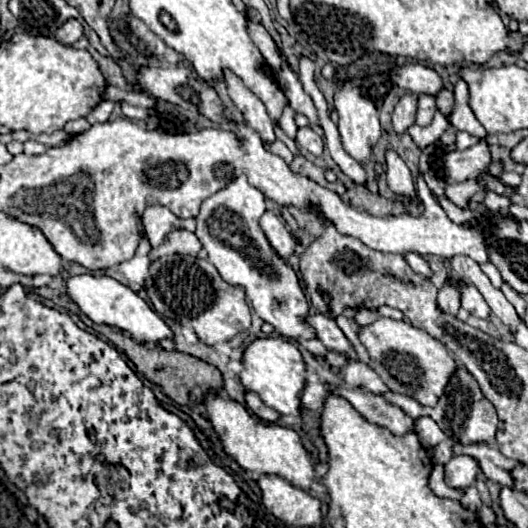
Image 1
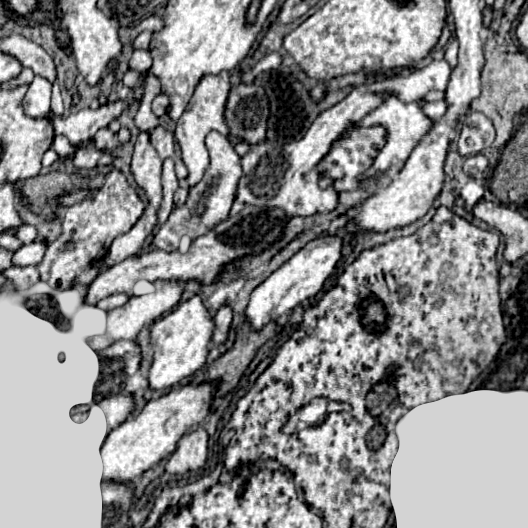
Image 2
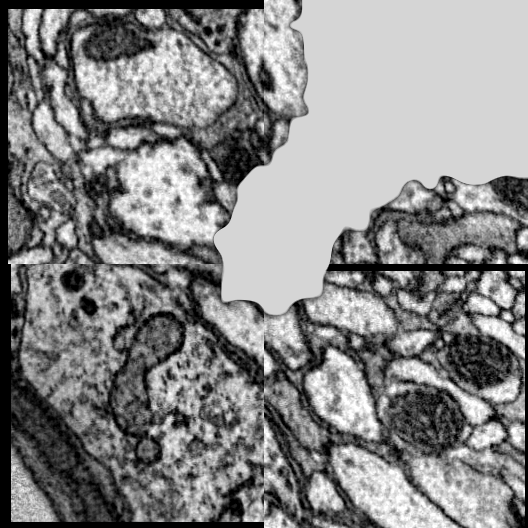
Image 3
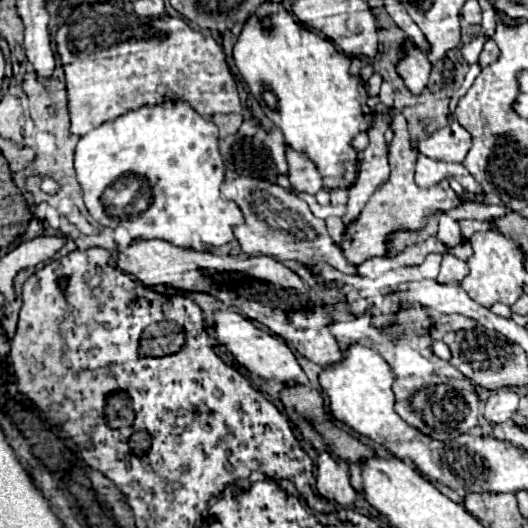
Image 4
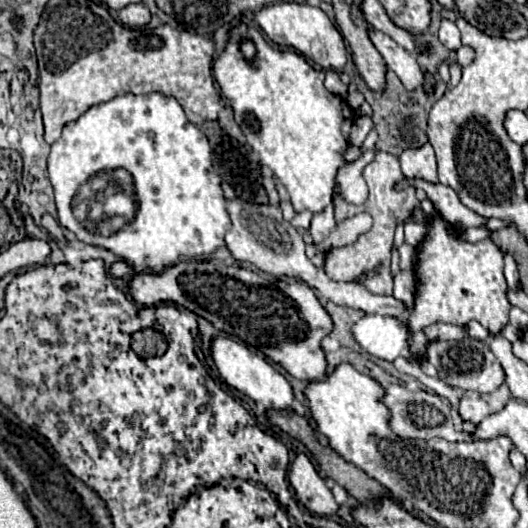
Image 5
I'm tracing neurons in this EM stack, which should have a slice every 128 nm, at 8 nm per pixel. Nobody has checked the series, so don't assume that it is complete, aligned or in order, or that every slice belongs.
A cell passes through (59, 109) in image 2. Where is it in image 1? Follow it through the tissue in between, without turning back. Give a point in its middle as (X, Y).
(87, 196)

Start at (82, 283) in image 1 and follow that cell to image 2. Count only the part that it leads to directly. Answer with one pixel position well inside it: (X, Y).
(299, 280)

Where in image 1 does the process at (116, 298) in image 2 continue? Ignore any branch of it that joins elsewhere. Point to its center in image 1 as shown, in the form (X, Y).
(328, 333)

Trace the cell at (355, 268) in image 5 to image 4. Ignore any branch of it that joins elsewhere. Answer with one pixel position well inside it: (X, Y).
(399, 205)

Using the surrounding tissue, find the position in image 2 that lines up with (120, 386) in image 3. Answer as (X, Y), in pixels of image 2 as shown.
(400, 356)

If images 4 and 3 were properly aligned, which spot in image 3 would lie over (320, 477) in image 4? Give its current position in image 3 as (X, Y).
(316, 484)

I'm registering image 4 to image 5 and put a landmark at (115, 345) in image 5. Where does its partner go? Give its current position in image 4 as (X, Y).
(142, 337)

